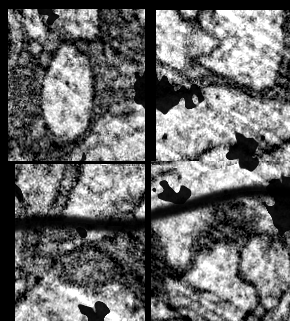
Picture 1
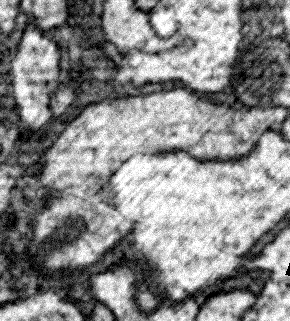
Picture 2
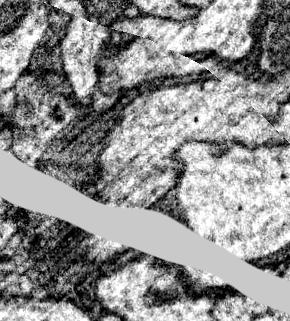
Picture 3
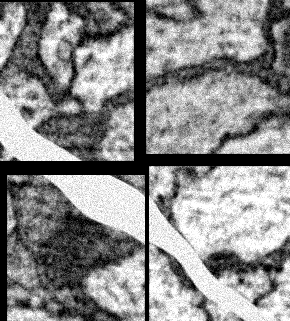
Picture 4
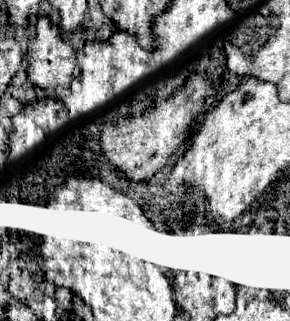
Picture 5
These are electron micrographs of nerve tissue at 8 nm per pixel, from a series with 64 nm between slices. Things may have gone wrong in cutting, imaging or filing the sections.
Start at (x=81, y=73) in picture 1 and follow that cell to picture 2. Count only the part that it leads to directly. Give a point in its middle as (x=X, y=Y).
(x=36, y=71)

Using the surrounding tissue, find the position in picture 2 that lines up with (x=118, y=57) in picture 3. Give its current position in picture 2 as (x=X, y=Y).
(x=68, y=75)

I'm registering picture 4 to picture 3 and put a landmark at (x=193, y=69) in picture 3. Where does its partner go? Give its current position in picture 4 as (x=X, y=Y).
(x=187, y=55)

